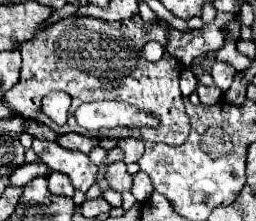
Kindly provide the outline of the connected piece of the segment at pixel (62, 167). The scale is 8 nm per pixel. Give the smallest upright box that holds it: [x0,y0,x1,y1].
[33,139,97,193]

